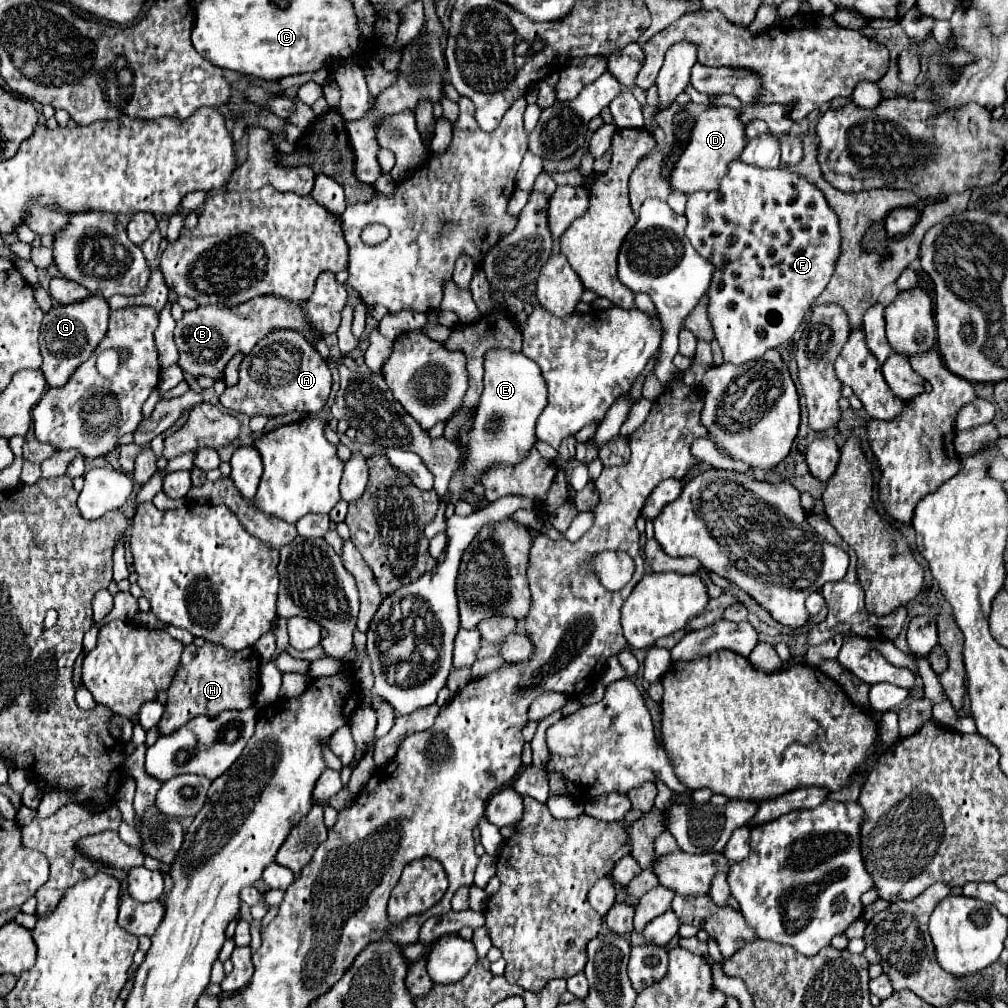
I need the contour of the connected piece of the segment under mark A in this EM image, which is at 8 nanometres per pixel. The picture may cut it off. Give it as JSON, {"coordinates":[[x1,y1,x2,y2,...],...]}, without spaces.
{"coordinates":[[275,329,267,333,255,349,243,357,239,367,239,381,227,387,221,395,221,405,245,413,249,417,263,415,267,419,303,411,307,415,319,413,331,393,331,369,319,351,293,329]]}

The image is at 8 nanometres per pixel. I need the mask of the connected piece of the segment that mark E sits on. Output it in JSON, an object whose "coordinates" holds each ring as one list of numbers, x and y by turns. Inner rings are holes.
{"coordinates":[[497,349,487,353,485,361,485,389,481,395,481,401,475,411,473,425,467,433,469,447,461,449,463,451,463,463,459,469,453,473,449,481,449,491,441,497,439,511,443,511,443,503,455,503,471,491,485,469,491,465,517,465,523,461,537,437,535,437,535,421,539,413,547,405,547,383,543,381,541,369,535,361,525,357,523,353,513,353,505,349],[499,421,499,425,495,425]]}

